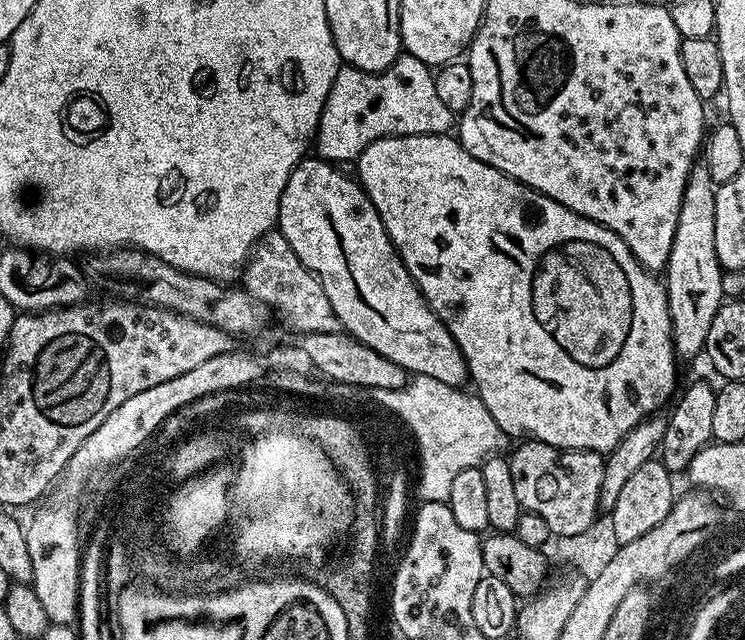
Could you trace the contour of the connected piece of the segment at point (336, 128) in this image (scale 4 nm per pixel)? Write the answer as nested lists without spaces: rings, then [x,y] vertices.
[[[401,54],[384,72],[363,72],[357,68],[341,67],[334,86],[326,98],[320,125],[316,131],[314,148],[319,159],[329,162],[359,160],[362,150],[370,142],[387,136],[414,134],[445,135],[453,127],[454,113],[438,98],[433,69],[418,58]]]

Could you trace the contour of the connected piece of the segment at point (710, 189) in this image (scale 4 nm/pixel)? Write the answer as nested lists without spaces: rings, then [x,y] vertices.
[[[704,162],[692,165],[692,173],[682,196],[682,210],[678,210],[678,230],[674,230],[674,246],[670,246],[666,287],[672,319],[672,340],[676,343],[681,361],[704,352],[706,334],[710,334],[714,314],[718,314],[721,304],[726,300],[726,273],[718,262],[718,250],[714,250],[714,198],[717,187]]]

